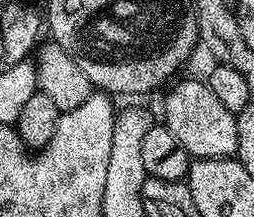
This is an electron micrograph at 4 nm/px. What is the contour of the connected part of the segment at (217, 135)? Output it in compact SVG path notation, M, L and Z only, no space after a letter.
M203 78L186 79L169 91L164 101L162 123L170 129L170 133L174 133L178 145L182 145L192 159L227 159L235 156L238 145L236 117L218 102L218 96Z

